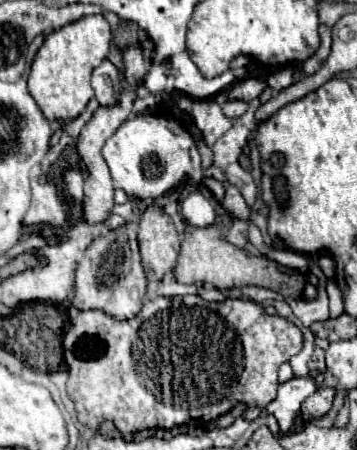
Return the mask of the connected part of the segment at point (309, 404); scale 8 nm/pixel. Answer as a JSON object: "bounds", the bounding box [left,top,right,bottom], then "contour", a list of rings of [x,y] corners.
{"bounds":[302,388,334,420],"contour":[[[330,388],[316,390],[312,396],[308,396],[302,402],[302,418],[312,420],[312,418],[324,416],[330,410],[332,400],[334,400],[334,390],[330,390]]]}

